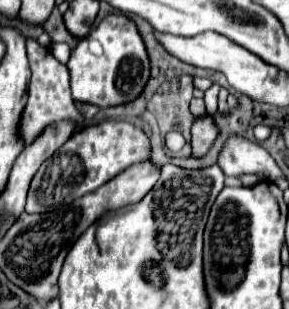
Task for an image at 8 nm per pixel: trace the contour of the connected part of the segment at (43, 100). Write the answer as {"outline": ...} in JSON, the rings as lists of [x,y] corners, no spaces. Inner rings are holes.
{"outline":[[[32,38],[26,40],[26,48],[28,48],[28,62],[30,62],[32,78],[30,78],[30,86],[28,86],[28,102],[26,102],[26,108],[22,110],[22,120],[18,124],[18,134],[22,136],[24,146],[30,146],[30,142],[34,142],[44,132],[44,128],[48,128],[54,122],[70,120],[76,124],[76,132],[80,132],[84,128],[84,116],[74,106],[72,94],[70,94],[70,72],[68,72],[68,68],[64,64],[60,64],[50,54],[48,48],[40,46]]]}

